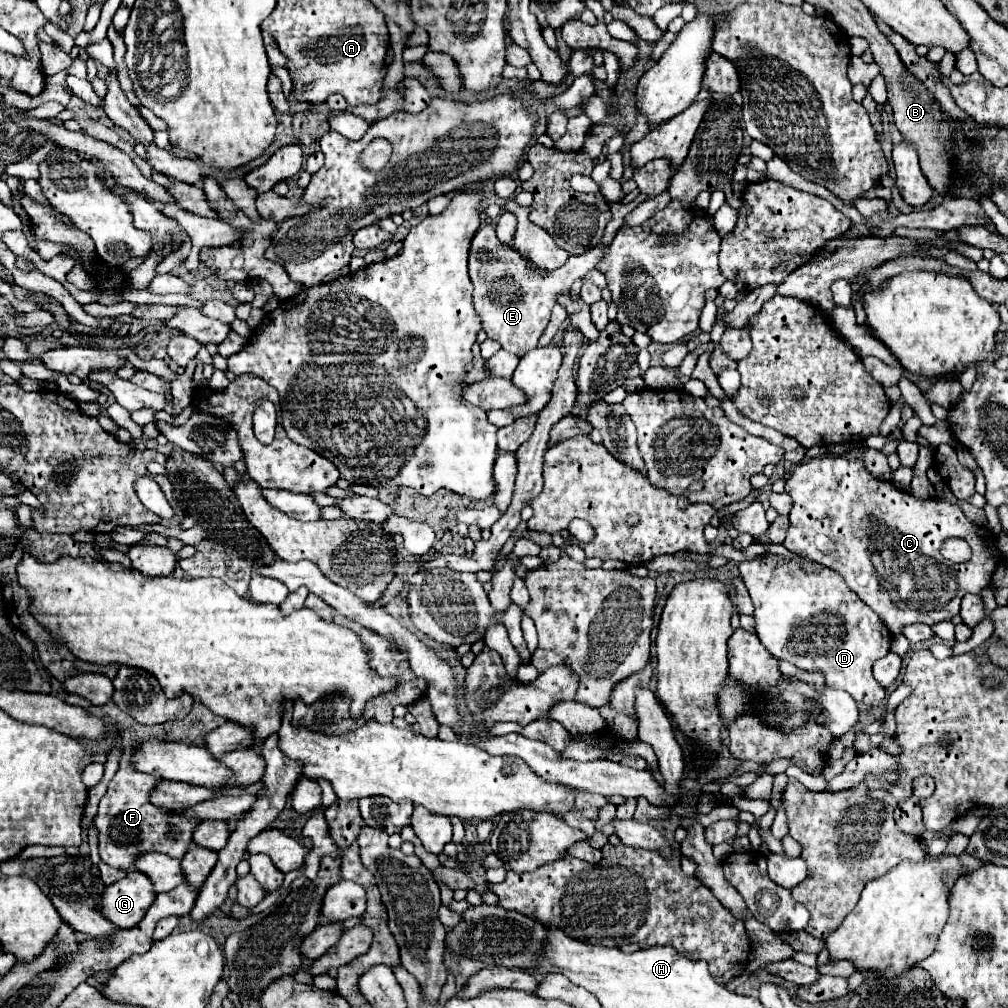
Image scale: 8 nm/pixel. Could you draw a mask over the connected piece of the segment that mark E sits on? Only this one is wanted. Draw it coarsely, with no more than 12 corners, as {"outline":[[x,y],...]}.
{"outline":[[645,200],[608,202],[601,245],[535,275],[483,225],[471,243],[473,303],[487,337],[537,347],[557,295],[601,261],[601,247]]}

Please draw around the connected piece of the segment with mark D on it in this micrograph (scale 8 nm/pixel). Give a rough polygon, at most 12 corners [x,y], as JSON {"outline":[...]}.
{"outline":[[739,563],[755,635],[879,707],[881,617],[831,569]]}

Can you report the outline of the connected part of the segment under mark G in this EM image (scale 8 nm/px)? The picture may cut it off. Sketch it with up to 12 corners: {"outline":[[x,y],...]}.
{"outline":[[139,871],[101,893],[99,911],[119,929],[137,925],[155,899]]}

